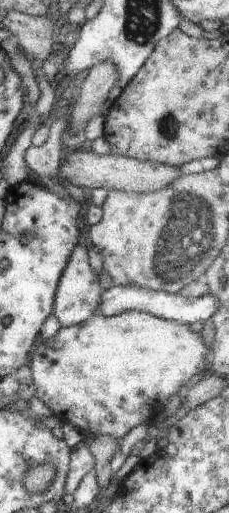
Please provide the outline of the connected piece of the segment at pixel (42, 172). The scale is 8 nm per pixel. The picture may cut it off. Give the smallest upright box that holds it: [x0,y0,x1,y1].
[24,115,69,199]

